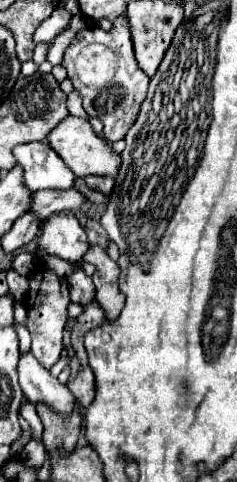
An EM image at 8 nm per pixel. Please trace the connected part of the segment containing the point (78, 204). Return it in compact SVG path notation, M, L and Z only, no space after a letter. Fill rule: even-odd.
M74 188L70 190L40 190L32 194L32 208L40 220L56 214L56 212L78 212L86 204L86 196Z

